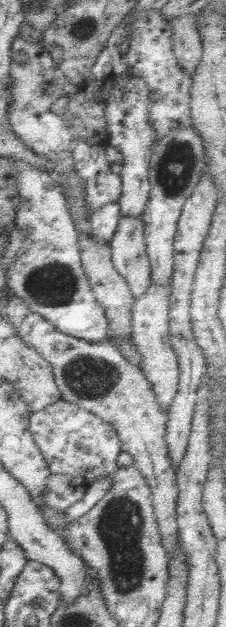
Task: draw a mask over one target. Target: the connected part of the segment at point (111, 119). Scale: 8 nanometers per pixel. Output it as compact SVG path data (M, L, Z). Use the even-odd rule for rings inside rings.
M125 74L115 78L105 108L108 143L124 155L120 171L122 194L118 204L122 215L139 218L141 221L145 204L149 199L149 160L152 147L156 143L156 131L150 122L150 100L145 81Z

